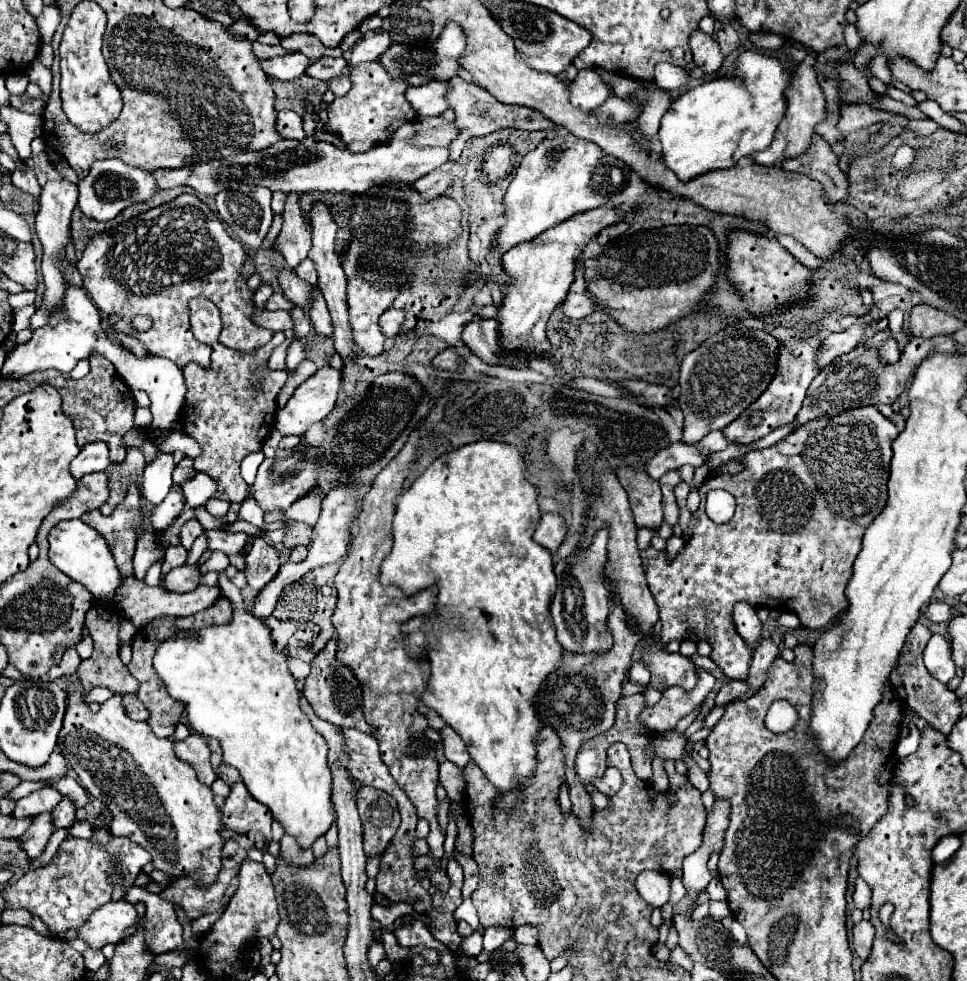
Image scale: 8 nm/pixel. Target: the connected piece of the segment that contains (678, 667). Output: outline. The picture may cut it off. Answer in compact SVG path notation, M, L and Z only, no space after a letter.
M646 643L646 649L648 653L642 657L642 661L650 667L650 685L660 691L670 685L680 685L686 689L692 689L696 685L698 673L692 659L682 657L680 653L666 653L656 643Z

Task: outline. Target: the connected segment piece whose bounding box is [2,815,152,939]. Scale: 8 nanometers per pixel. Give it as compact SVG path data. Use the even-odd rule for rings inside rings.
M100 815L92 839L72 837L62 841L58 855L46 867L30 871L14 885L4 887L4 905L6 909L28 909L48 925L52 935L62 939L66 929L80 929L98 907L124 899L126 891L134 885L138 873L150 859L152 855L130 839L114 837Z

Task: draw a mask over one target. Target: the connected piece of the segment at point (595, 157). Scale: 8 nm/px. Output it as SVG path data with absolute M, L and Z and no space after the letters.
M558 133L554 137L546 137L532 149L520 163L516 177L512 179L506 195L504 195L504 219L506 223L496 231L492 247L486 255L490 275L486 283L498 283L500 287L508 285L512 277L502 267L502 255L518 243L532 241L540 233L558 223L602 207L610 201L612 195L622 193L630 181L632 171L616 157L606 155L596 143L578 139L570 133Z

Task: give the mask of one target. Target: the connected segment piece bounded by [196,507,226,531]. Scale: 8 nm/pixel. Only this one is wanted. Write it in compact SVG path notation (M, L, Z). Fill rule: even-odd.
M204 507L198 511L196 519L200 521L200 525L208 531L208 529L224 529L224 521L226 517L212 517Z

